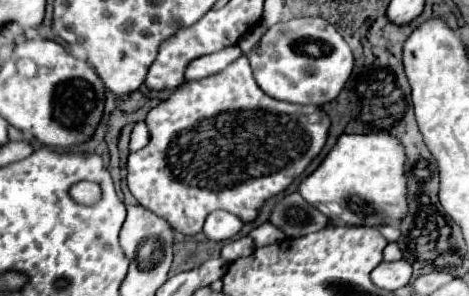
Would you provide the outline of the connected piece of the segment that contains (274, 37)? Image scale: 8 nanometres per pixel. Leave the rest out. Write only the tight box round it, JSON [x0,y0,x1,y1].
[248,17,354,105]

